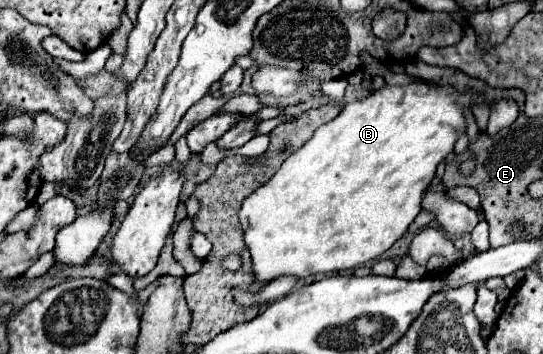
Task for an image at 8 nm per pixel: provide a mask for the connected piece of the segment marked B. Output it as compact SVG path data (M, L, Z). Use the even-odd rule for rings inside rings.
M424 80L404 86L384 84L370 96L346 104L332 122L320 126L264 186L244 200L240 224L252 254L254 276L270 282L280 276L306 278L310 274L340 272L362 266L386 252L406 234L422 210L422 198L436 176L438 164L454 152L456 140L466 132L464 110L482 104L486 104L486 96L474 88L460 92L450 84Z

